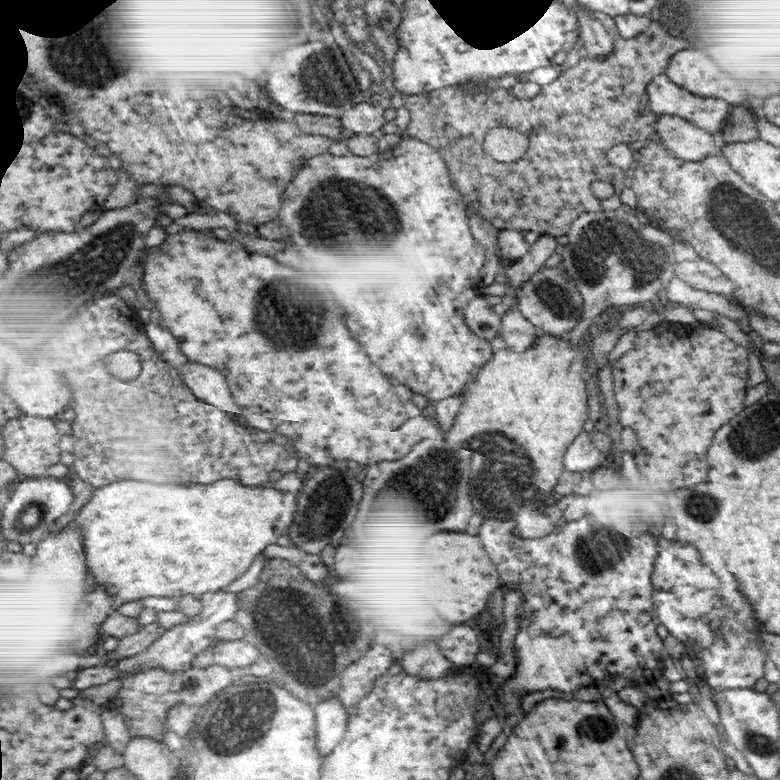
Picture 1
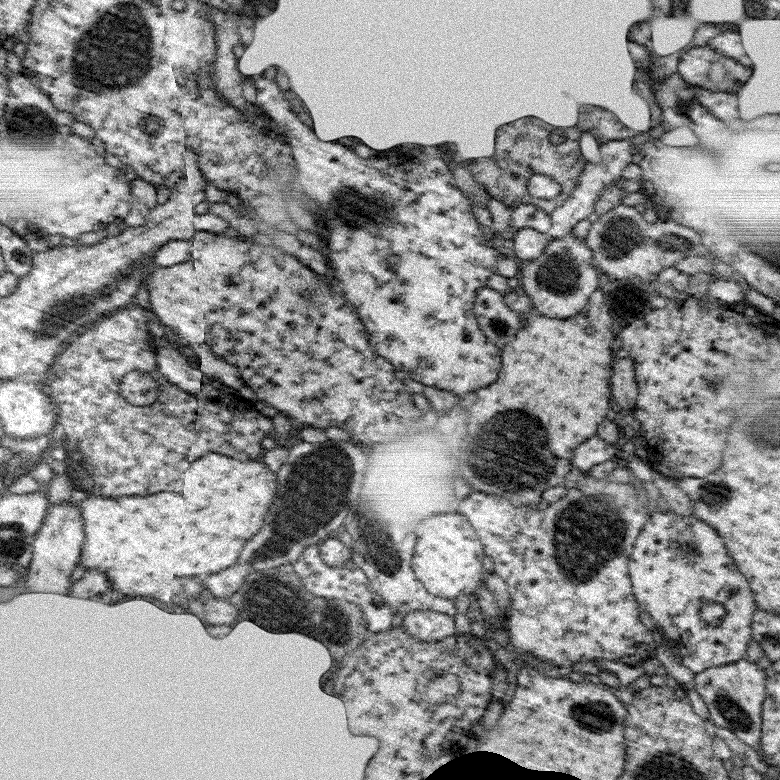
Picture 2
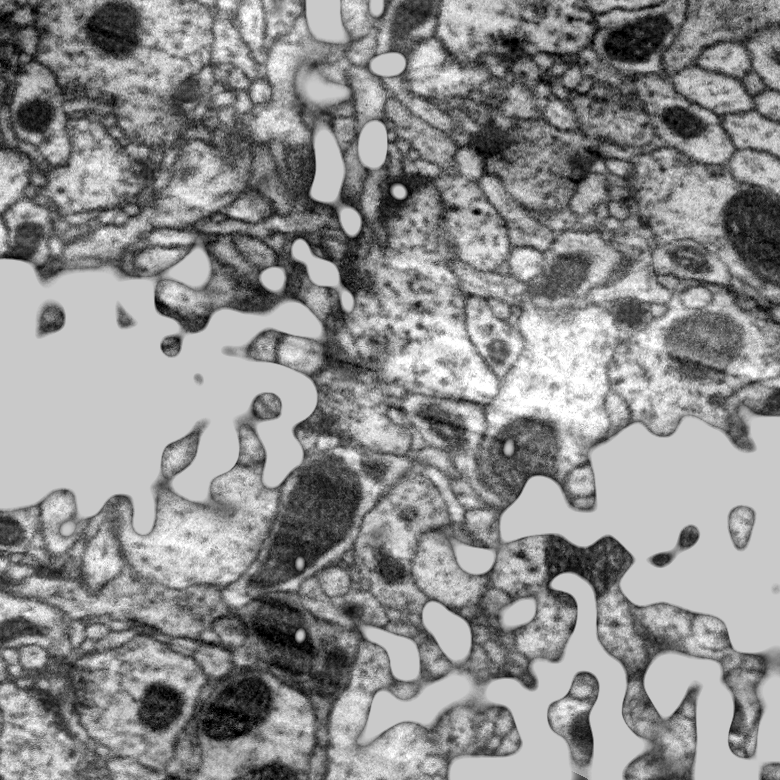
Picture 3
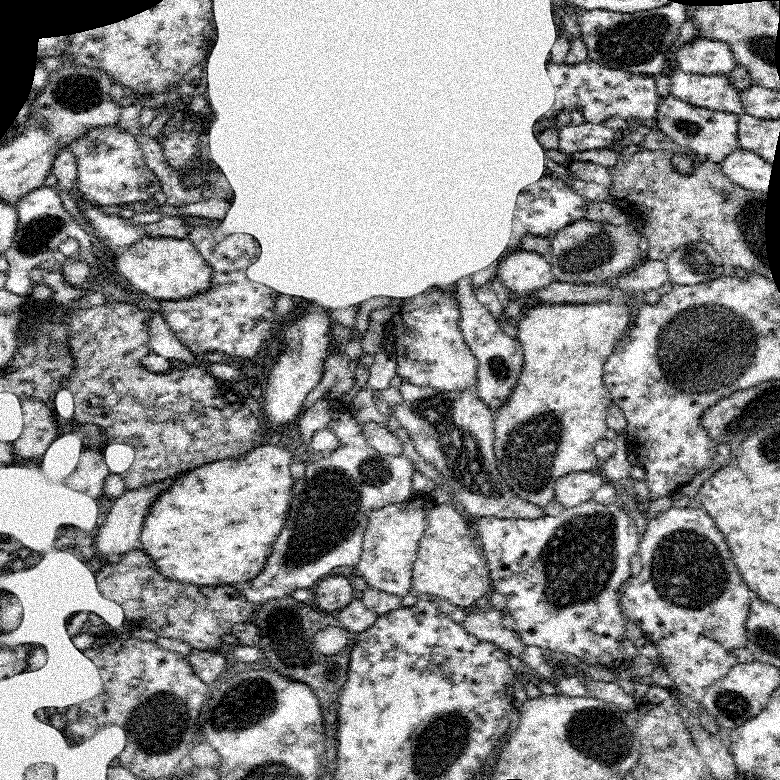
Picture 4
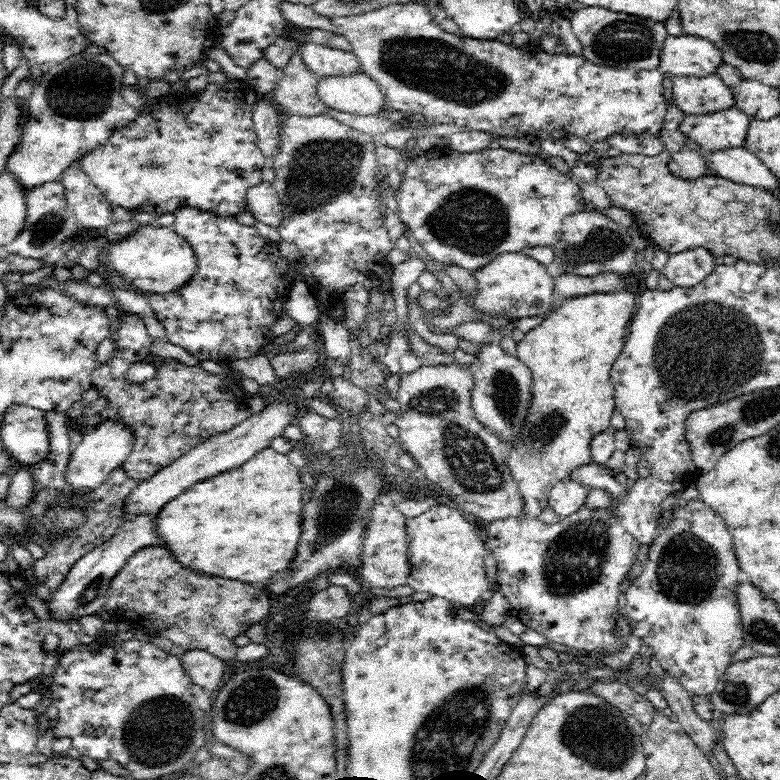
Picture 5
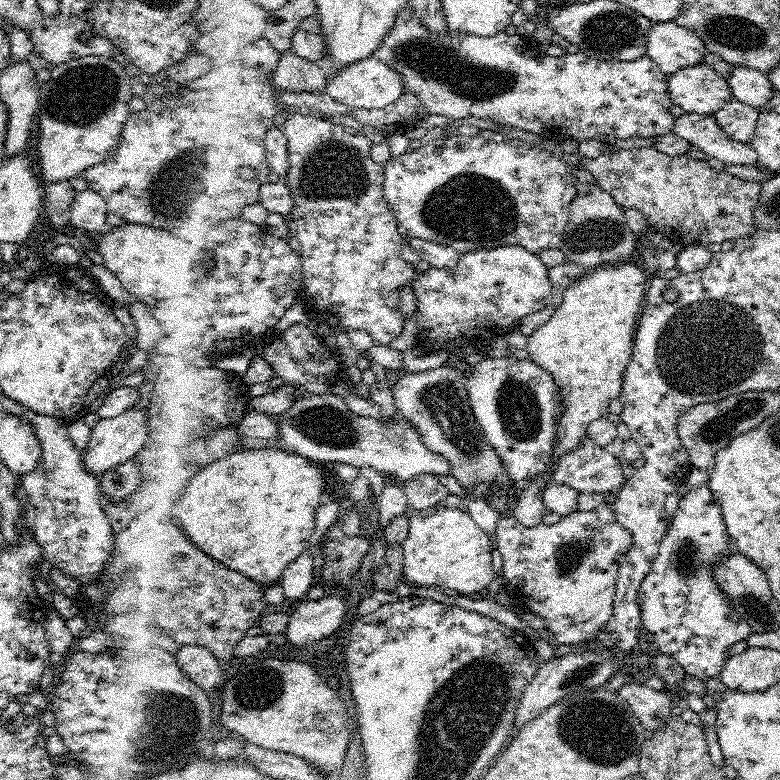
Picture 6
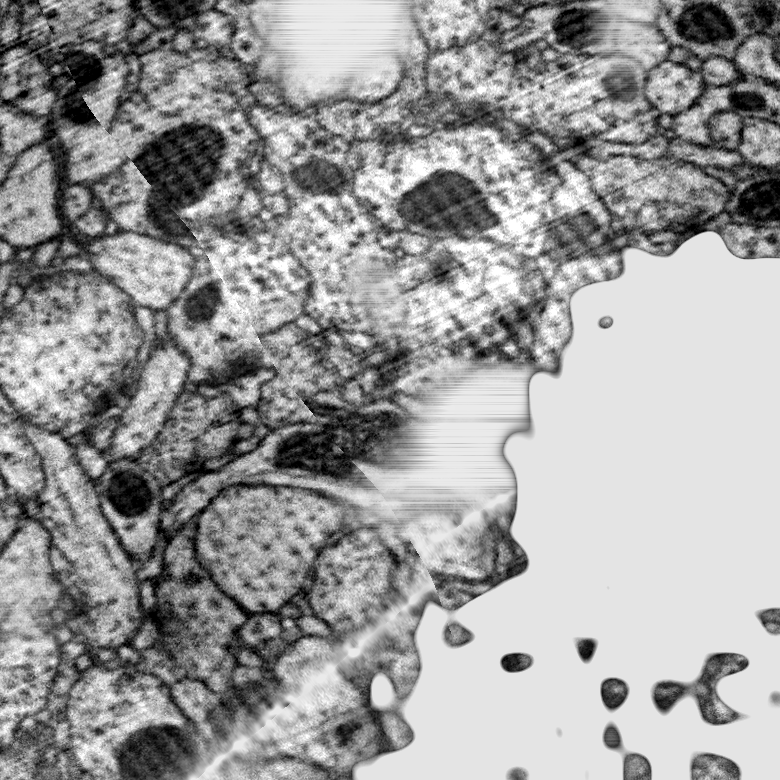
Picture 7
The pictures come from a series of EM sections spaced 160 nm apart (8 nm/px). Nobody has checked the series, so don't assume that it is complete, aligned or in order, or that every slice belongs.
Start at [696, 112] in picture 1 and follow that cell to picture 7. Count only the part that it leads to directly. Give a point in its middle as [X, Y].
[763, 144]

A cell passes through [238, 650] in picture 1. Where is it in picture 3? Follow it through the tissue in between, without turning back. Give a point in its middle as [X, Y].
[217, 661]

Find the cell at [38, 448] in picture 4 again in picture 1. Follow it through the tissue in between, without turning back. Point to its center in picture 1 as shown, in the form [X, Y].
[32, 380]

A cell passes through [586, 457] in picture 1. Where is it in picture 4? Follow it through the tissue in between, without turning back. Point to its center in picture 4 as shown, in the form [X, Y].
[573, 489]

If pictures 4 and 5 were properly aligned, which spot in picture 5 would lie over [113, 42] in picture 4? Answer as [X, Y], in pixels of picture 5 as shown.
[113, 42]

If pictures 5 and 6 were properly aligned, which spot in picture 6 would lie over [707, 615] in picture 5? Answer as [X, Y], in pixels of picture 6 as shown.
[708, 608]

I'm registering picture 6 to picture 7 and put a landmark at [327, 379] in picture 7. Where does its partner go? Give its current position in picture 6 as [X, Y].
[345, 381]

